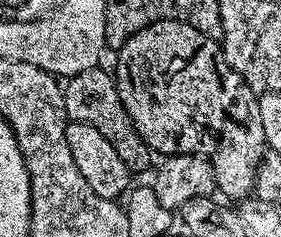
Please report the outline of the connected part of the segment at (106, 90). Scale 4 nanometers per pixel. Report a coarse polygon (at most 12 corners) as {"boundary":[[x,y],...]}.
{"boundary":[[98,66],[64,81],[65,115],[99,130],[130,173],[155,160]]}

